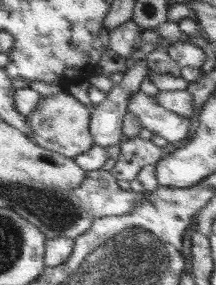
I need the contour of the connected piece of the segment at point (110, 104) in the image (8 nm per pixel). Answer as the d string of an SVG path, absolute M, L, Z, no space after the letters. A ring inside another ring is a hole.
M144 57L136 61L136 65L128 67L124 79L108 93L108 99L92 109L92 135L96 145L108 149L124 139L124 117L130 111L134 95L142 91L148 77L148 57Z

